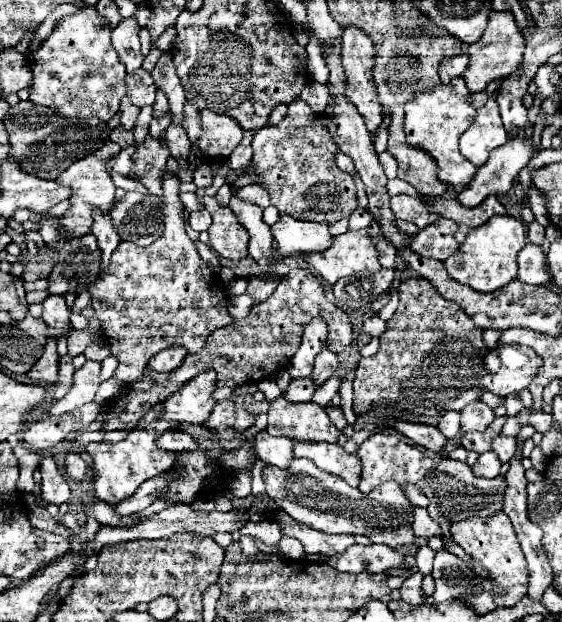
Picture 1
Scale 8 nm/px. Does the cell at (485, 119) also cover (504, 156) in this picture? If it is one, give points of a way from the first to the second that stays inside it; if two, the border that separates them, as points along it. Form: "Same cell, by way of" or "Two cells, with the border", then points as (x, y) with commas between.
Two cells, with the border (478, 168), (487, 162), (489, 155), (494, 150), (505, 146), (505, 143), (510, 139)

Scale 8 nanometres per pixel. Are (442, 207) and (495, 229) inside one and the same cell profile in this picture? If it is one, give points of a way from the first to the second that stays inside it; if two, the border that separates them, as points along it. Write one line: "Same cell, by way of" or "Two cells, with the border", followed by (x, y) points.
Two cells, with the border (460, 242), (464, 242), (464, 240), (467, 238), (467, 235), (473, 229), (484, 226), (484, 224), (488, 223), (495, 215), (508, 215)

